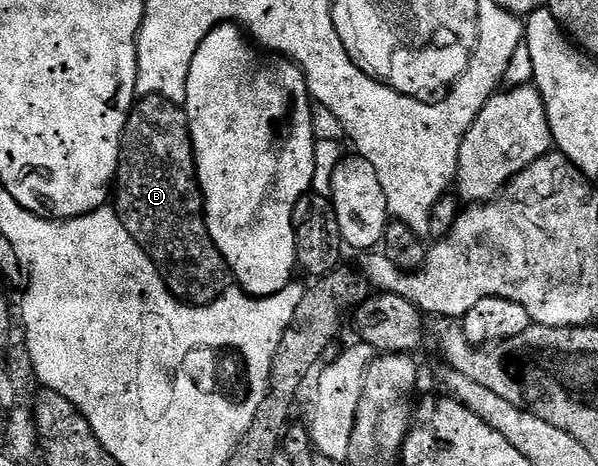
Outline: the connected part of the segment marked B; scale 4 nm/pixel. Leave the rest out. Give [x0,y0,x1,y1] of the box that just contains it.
[115,94,231,306]

